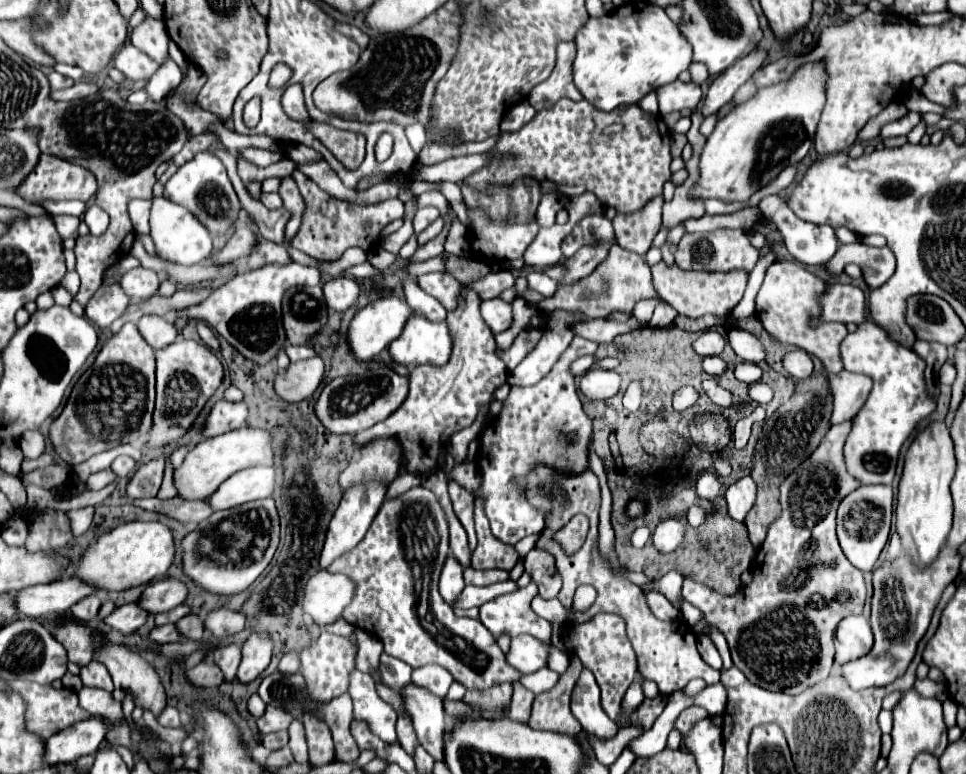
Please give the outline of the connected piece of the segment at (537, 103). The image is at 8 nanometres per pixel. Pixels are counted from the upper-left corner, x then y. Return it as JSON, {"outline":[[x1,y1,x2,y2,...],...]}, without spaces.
{"outline":[[560,41,556,47,556,65,550,77,542,83,538,83,530,95,528,103,540,111,554,105,558,99,568,97,572,101,582,101,580,91,576,89,572,81,572,61,576,57,576,45,574,41]]}

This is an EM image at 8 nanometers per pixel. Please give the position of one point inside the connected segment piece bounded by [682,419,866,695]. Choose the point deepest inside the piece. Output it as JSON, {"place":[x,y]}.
{"place":[780,627]}

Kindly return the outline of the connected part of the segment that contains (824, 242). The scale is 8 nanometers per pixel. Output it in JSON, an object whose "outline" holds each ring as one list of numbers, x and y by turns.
{"outline":[[762,207,762,213,766,219,776,223,796,261,804,265,824,265,834,257,838,239,832,227,802,221,790,207]]}

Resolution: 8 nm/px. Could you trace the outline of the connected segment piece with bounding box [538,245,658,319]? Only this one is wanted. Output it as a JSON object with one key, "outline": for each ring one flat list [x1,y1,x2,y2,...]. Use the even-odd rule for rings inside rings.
{"outline":[[614,245,610,249,610,255,596,267,596,271,582,279,580,283,572,285,572,287,562,287,560,291,556,291,552,297,544,299,542,303,538,303,538,309,544,311,552,311,552,309,568,309,568,311,584,311,588,317,608,317,616,311,620,313,632,313,634,305,640,299,652,299,658,297,652,283,650,283,650,267,644,263,644,259,638,253,626,251,620,245],[602,281,608,281,608,291,602,291],[582,295,590,295,586,301,582,301]]}

